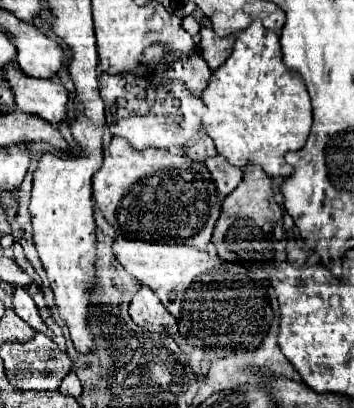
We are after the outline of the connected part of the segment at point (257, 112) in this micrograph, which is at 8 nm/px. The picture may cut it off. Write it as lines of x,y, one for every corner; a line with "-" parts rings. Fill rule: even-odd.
253,20
243,32
239,32
229,60
211,74
207,88
201,92
201,100
207,106
211,120
205,124
205,130
213,138
219,156
229,160
229,164
243,168
251,162
261,166
271,178
285,178
293,172
293,168
285,162
285,154
303,148
311,130
311,102
305,82
297,76
297,72
289,72
283,64
277,32
263,28
261,20

